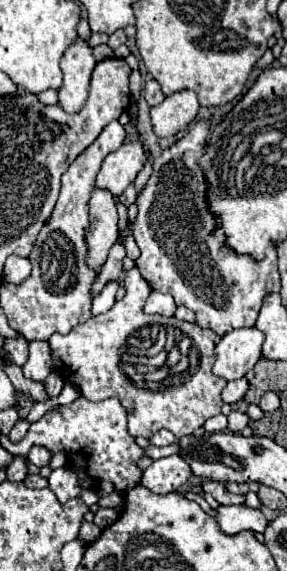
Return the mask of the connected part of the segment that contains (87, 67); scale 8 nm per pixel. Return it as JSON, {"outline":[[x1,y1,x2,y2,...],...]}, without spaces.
{"outline":[[81,38,65,52,61,60,63,70,63,86,59,88,59,106,73,114,79,112,89,94,89,80,95,68,95,58,91,46,85,44]]}

